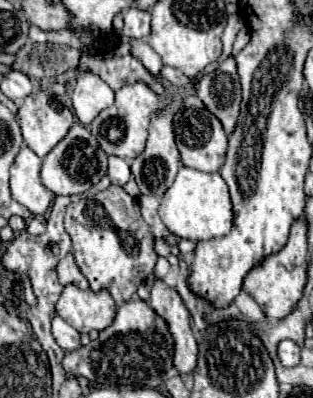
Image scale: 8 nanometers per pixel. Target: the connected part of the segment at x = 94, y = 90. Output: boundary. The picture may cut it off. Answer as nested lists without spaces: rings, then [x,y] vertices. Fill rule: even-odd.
[[[86,71],[76,79],[72,91],[74,113],[82,125],[90,125],[94,117],[114,103],[114,91],[94,73]]]

